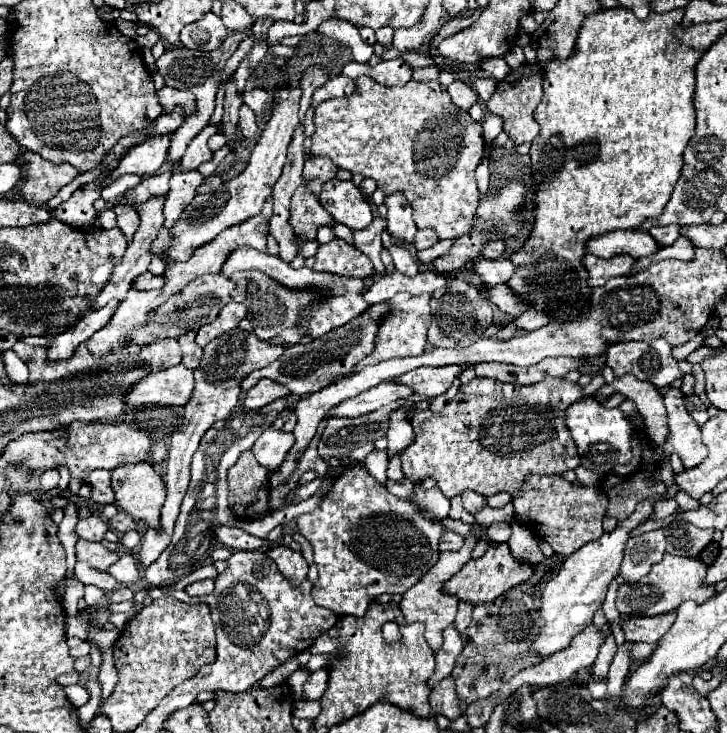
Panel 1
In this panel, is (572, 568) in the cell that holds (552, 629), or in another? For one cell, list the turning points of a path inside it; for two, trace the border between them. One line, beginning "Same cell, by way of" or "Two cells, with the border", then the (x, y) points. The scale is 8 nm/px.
Same cell, by way of (580, 584)

